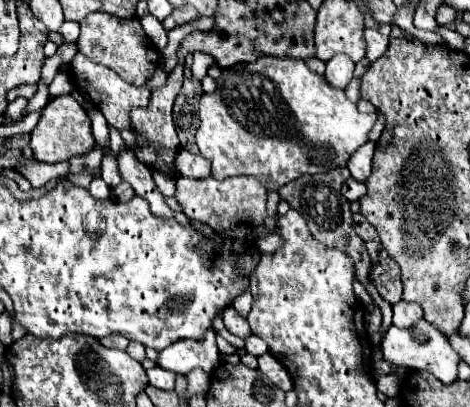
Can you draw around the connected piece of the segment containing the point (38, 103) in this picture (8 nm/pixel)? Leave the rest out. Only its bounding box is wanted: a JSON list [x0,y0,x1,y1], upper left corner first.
[22,82,50,116]

